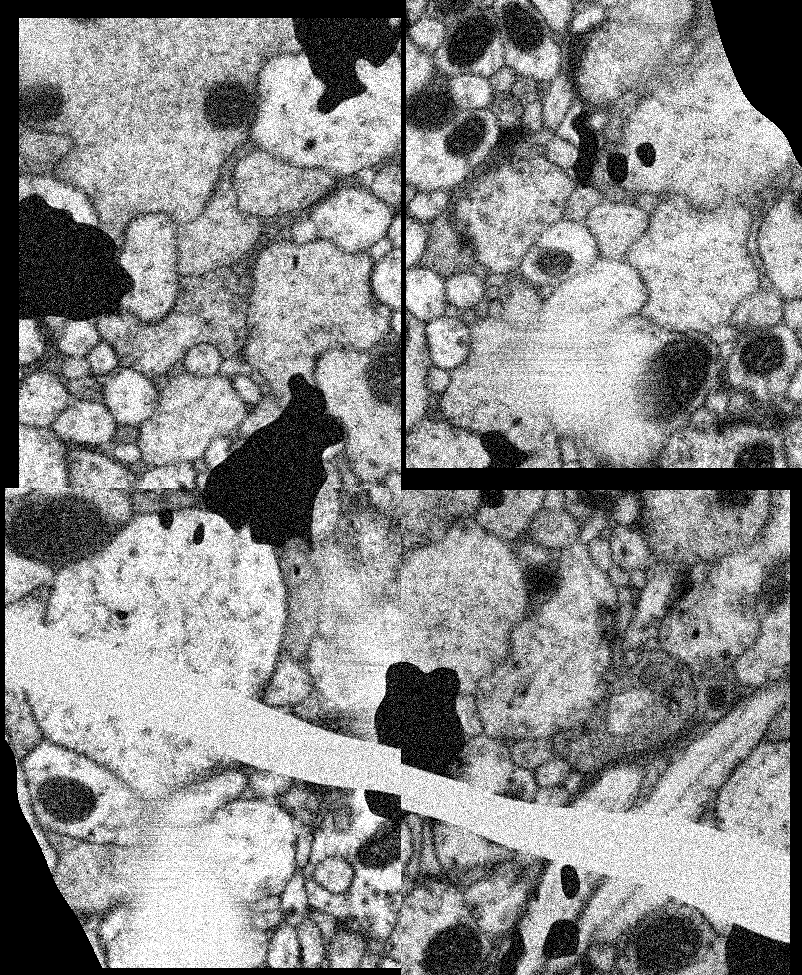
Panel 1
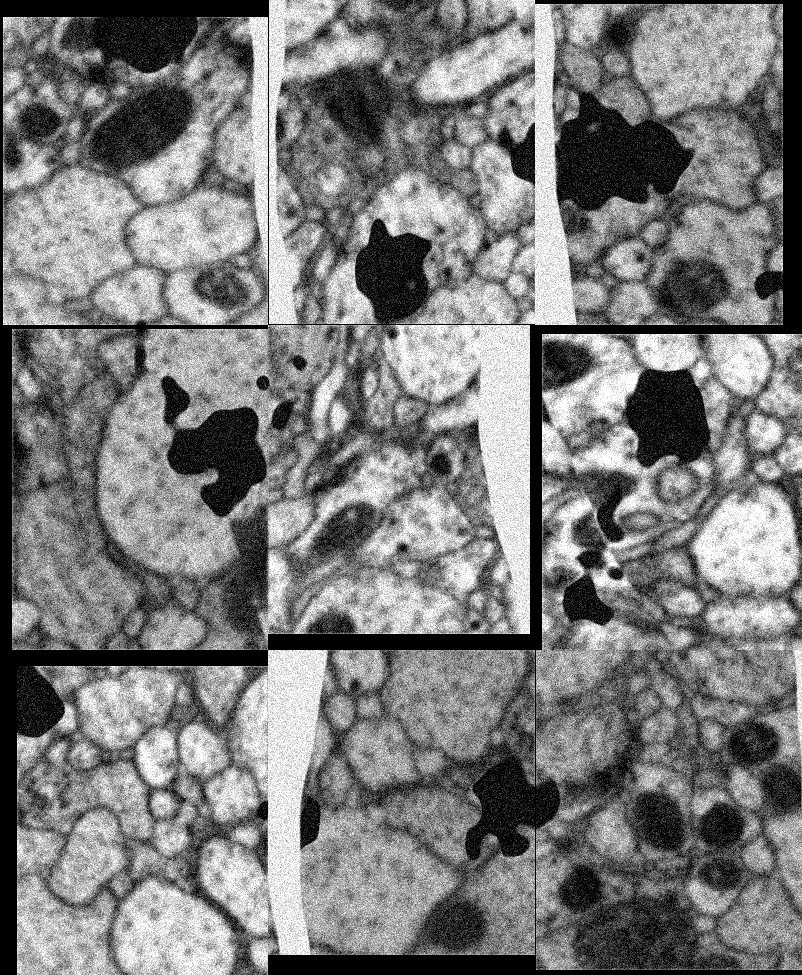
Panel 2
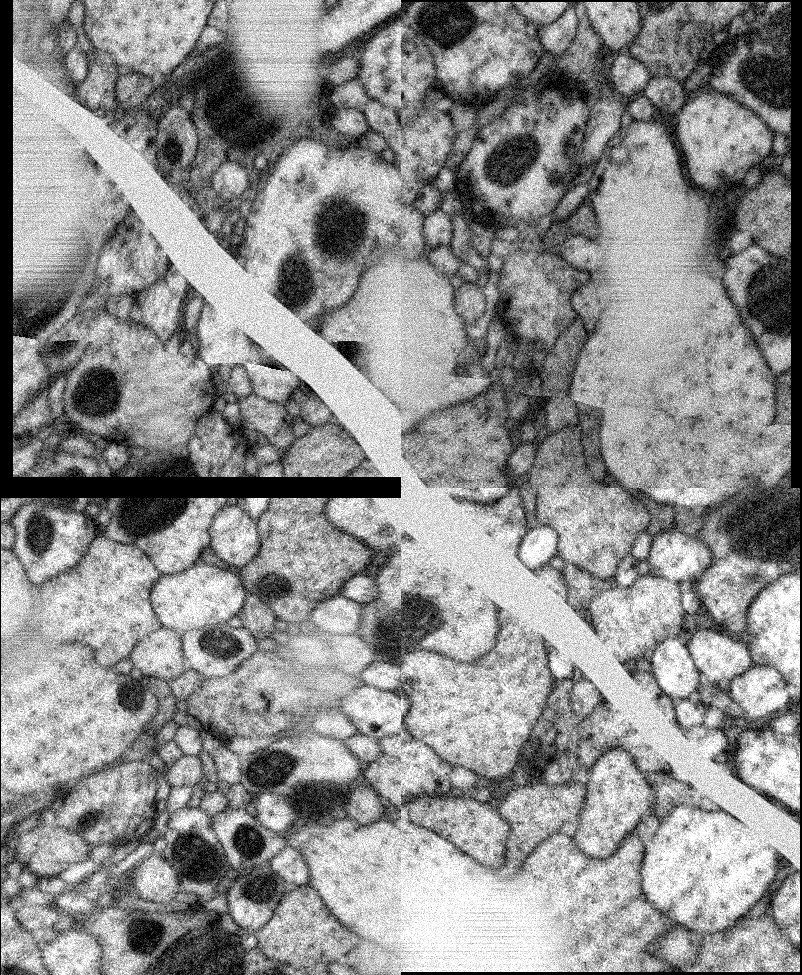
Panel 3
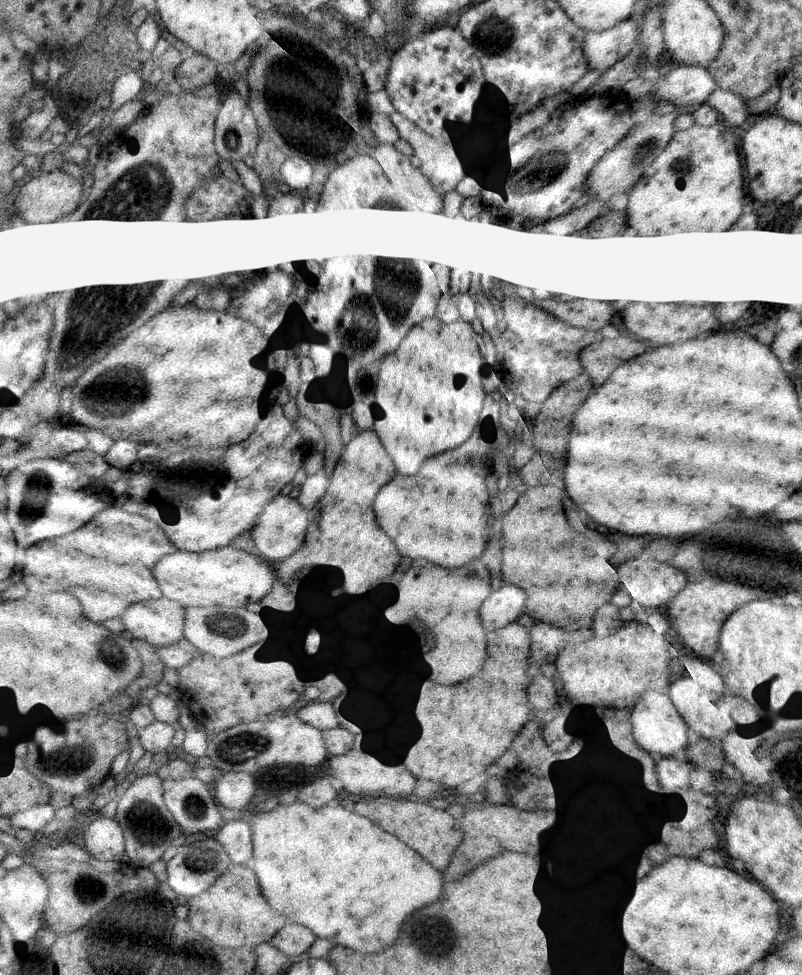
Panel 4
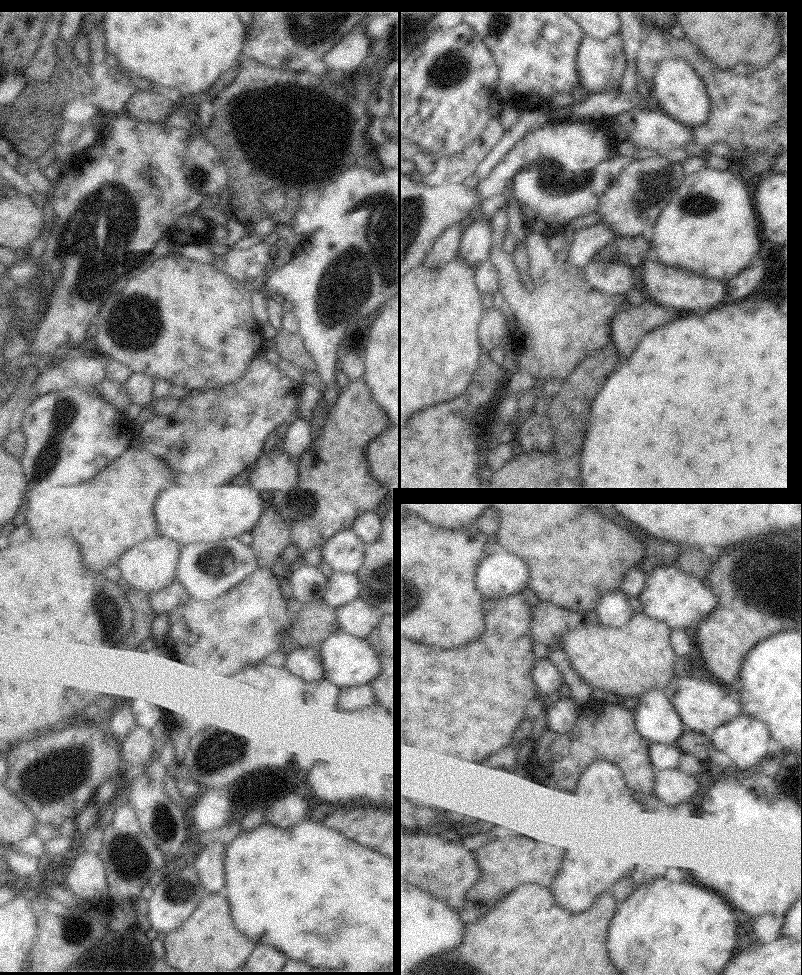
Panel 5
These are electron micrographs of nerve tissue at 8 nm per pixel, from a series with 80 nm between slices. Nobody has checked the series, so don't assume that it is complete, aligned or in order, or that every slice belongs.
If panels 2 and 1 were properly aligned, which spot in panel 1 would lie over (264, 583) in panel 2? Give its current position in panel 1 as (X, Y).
(31, 514)

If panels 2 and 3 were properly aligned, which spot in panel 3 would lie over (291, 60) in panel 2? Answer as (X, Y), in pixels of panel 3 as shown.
(178, 76)

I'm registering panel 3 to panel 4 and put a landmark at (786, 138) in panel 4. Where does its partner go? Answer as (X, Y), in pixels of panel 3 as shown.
(722, 120)

